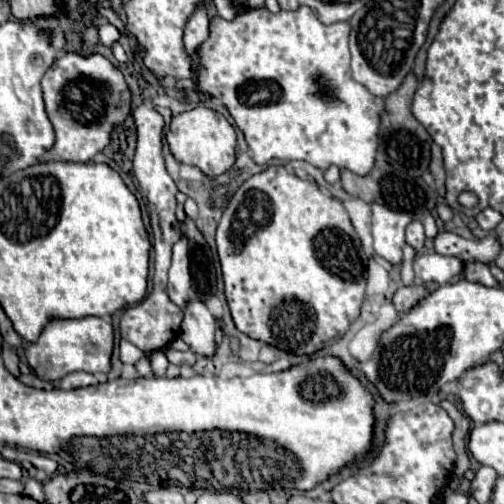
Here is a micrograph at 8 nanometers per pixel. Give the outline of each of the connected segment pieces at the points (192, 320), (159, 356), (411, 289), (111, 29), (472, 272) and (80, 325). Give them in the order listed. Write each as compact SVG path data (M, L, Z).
M191 300L183 312L185 312L181 324L183 342L189 344L189 348L199 356L207 356L207 358L215 356L217 344L213 332L217 328L217 322L207 310L207 306L199 300Z
M163 350L151 352L151 356L149 356L149 364L151 364L151 370L153 370L155 376L165 376L165 370L167 370L167 366L169 366L169 362L167 362Z
M401 286L395 296L393 296L393 306L397 308L399 314L407 314L411 308L415 308L425 296L429 294L429 290L425 286Z
M101 24L99 26L99 40L105 44L105 46L113 46L117 40L119 40L119 30L113 26L113 24Z
M467 264L465 278L471 282L483 282L485 286L493 286L493 276L491 276L487 264Z
M97 316L73 318L73 320L51 320L41 332L37 342L31 342L25 350L27 362L41 380L61 380L63 376L83 370L89 374L107 374L111 368L113 352L113 326Z

